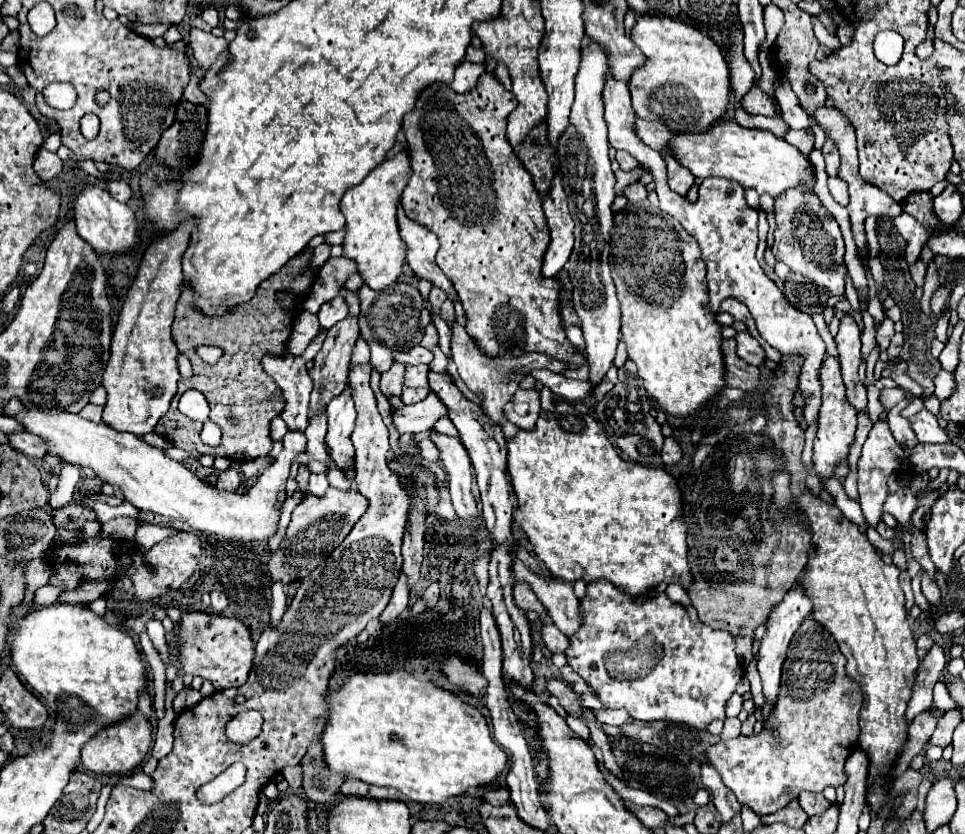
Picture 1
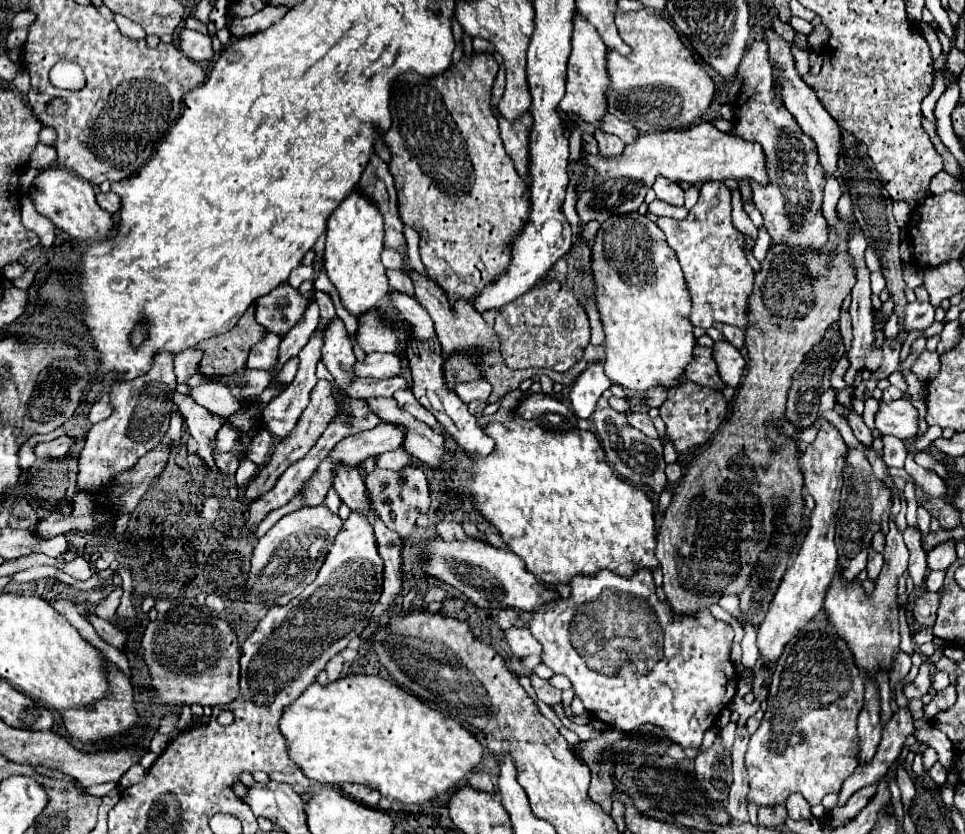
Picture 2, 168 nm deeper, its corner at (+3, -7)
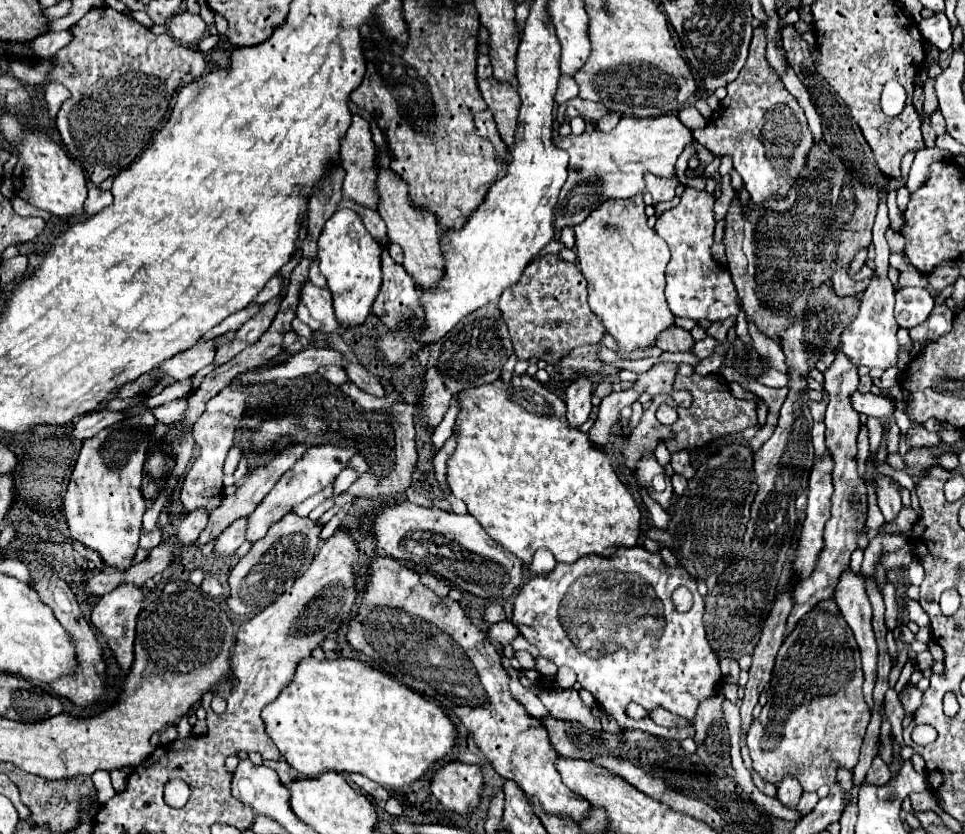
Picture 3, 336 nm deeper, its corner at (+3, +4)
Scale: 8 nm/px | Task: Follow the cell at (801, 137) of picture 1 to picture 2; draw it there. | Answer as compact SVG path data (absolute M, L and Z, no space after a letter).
M753 41L737 75L741 77L743 87L733 103L733 129L729 133L763 147L769 177L767 185L751 181L753 205L763 215L763 225L773 243L811 245L813 249L821 249L827 241L827 221L821 213L825 171L819 163L815 141L801 131L795 117L791 117L775 97L773 69L767 61L765 41Z

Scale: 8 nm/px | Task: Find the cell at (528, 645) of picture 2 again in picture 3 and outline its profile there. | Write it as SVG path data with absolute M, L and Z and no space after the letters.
M509 620L491 624L491 628L489 628L489 640L497 640L497 642L501 642L503 646L511 644L517 636L519 636L519 630L515 630L513 622L509 622Z

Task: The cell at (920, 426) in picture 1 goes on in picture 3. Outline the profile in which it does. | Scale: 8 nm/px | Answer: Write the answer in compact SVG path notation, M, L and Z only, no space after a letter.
M855 392L853 394L853 408L857 412L863 412L867 416L875 416L875 418L891 418L895 412L895 402L889 396L883 394L861 394Z

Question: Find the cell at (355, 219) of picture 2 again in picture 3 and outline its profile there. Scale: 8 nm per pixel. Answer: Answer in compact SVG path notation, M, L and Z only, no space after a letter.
M337 208L325 222L319 236L319 268L333 294L333 308L341 326L359 326L365 322L381 286L381 246L369 234L363 218L353 208Z

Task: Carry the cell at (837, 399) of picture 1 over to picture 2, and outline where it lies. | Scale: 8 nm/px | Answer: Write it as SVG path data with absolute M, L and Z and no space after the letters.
M823 421L817 439L805 449L801 459L805 489L815 499L815 509L811 511L809 531L803 539L803 545L797 557L793 559L791 567L787 569L775 593L775 599L769 605L769 613L757 633L757 647L761 651L761 661L771 661L771 665L779 659L783 645L787 645L787 641L791 641L791 637L795 637L795 633L799 633L799 629L807 625L821 611L825 593L837 571L837 549L833 537L835 537L835 509L839 507L839 493L843 485L841 477L843 445L845 441L839 435L839 431L831 423Z

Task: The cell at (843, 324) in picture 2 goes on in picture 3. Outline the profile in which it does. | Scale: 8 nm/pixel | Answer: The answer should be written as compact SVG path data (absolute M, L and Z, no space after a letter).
M839 270L839 272L835 272L835 276L833 276L833 288L837 290L835 294L839 294L839 296L859 295L867 289L869 283L870 279L853 282L853 280L847 276L847 270Z

